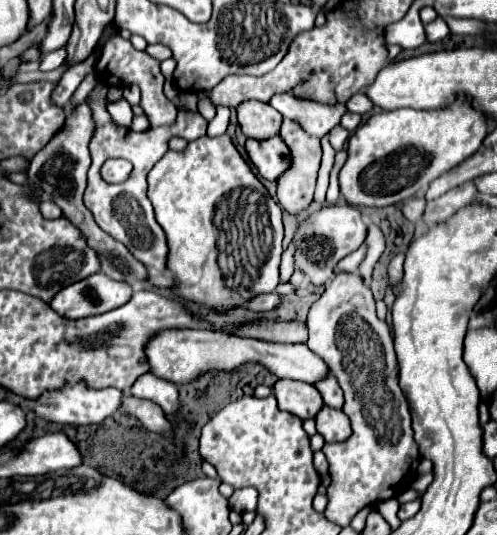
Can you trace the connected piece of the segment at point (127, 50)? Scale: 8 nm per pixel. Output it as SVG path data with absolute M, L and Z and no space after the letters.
M120 35L112 37L106 41L106 45L102 47L102 55L96 63L96 75L102 83L106 85L118 85L118 87L124 87L124 85L138 85L140 91L142 91L142 101L140 101L140 107L144 109L144 113L148 115L152 127L158 127L158 125L172 125L176 121L176 113L178 109L174 107L174 103L170 99L166 99L166 95L162 93L162 85L164 85L164 75L160 73L160 63L150 57L146 51L138 51L132 47L130 41L122 39Z

